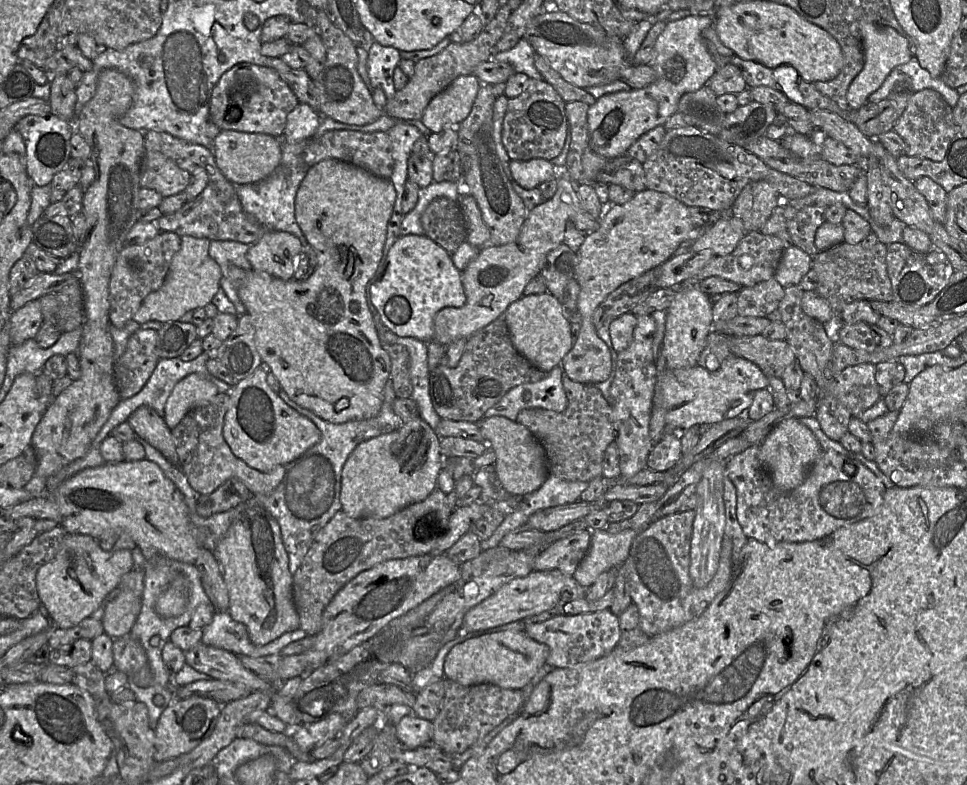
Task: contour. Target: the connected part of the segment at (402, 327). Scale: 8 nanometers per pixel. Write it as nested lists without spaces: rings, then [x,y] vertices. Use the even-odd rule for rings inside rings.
[[[425,235],[400,236],[389,250],[386,270],[382,277],[375,278],[368,286],[368,294],[378,311],[384,326],[398,337],[412,337],[428,343],[434,336],[434,317],[443,308],[462,307],[466,295],[461,281],[461,272],[454,265],[448,252]]]

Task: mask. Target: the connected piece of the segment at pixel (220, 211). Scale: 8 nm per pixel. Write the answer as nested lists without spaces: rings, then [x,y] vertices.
[[[210,184],[197,197],[187,201],[180,210],[161,216],[153,224],[160,232],[174,232],[180,237],[192,236],[208,240],[237,241],[250,246],[268,231],[243,210],[237,195],[233,195],[229,202],[222,202],[215,188]]]

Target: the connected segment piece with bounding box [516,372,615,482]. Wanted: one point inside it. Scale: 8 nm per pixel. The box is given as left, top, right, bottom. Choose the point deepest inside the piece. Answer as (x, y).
(575, 440)

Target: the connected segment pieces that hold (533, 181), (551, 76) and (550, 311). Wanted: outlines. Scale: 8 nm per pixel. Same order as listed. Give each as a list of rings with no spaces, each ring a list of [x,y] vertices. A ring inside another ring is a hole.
[[[541,158],[531,160],[511,160],[509,163],[513,179],[525,189],[538,188],[543,182],[557,178],[557,168],[551,161]]]
[[[534,53],[534,64],[543,77],[543,80],[554,87],[561,98],[566,102],[580,101],[593,105],[596,102],[590,93],[584,88],[579,88],[565,81],[558,72],[556,72],[541,55]]]
[[[548,291],[543,294],[523,295],[509,305],[505,315],[511,342],[518,353],[534,367],[545,372],[561,366],[563,357],[573,346],[573,337],[570,323],[557,298]]]

